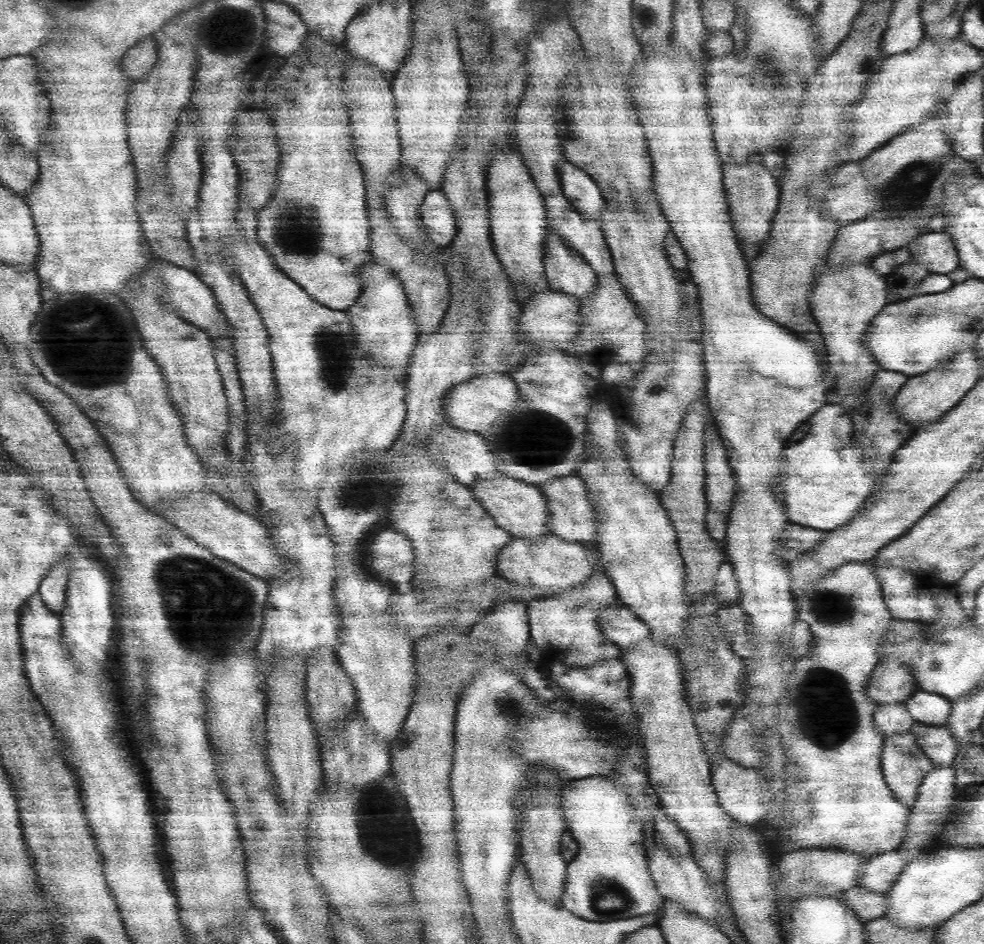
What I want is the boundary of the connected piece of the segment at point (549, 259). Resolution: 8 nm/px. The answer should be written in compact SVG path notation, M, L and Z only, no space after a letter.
M547 222L547 235L542 246L542 270L548 282L546 291L574 295L583 302L589 292L596 288L598 274L585 258L573 250Z

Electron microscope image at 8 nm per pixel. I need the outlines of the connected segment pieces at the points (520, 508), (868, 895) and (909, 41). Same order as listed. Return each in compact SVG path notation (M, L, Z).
M499 472L491 481L480 481L479 484L470 486L470 489L474 492L474 497L482 498L482 506L494 517L498 526L510 531L514 538L535 539L551 533L547 525L549 519L547 500L536 486L518 482L518 479L504 476Z
M852 887L839 896L850 910L854 911L859 921L868 921L883 917L886 910L885 898L882 893L874 893L864 887Z
M910 16L900 26L892 26L886 30L881 40L881 53L892 56L892 54L908 52L916 48L927 35L929 34L924 34L920 16Z

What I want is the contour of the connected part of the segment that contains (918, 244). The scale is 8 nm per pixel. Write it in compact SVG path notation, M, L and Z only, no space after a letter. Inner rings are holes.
M938 231L920 234L905 246L914 263L926 267L930 274L948 275L960 268L958 251L950 234Z

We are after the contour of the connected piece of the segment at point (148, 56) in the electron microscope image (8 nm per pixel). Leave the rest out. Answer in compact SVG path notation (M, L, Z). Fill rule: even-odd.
M151 33L139 39L134 44L134 48L130 48L128 52L124 53L122 71L125 71L123 73L128 75L131 82L142 80L156 64L156 56L158 56L158 50L156 50L156 42Z

